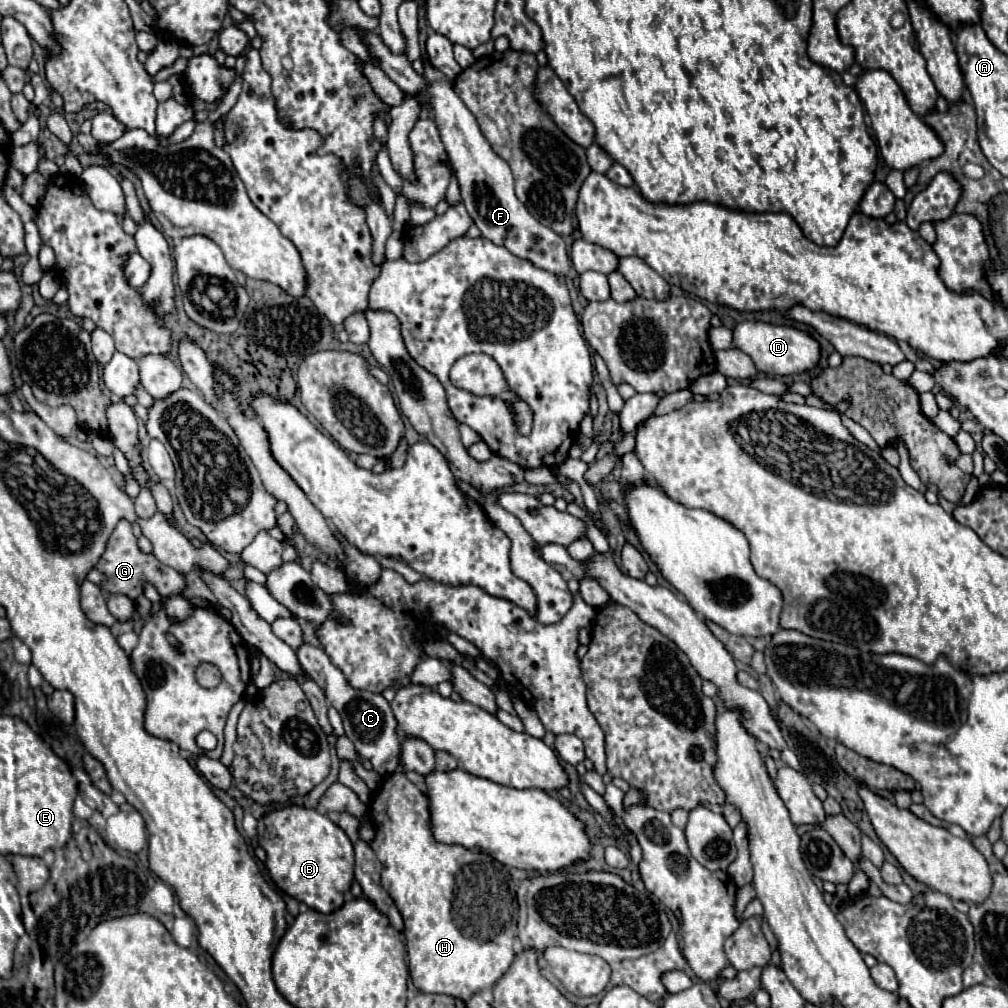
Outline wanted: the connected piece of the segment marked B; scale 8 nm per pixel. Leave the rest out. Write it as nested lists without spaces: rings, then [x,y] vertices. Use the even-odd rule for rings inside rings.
[[[288,806],[266,814],[258,824],[258,836],[260,836],[260,846],[266,850],[268,856],[266,858],[268,874],[282,892],[322,914],[330,914],[344,904],[344,894],[350,890],[354,880],[354,850],[344,830],[338,828],[334,822],[330,822],[326,814],[302,806]]]

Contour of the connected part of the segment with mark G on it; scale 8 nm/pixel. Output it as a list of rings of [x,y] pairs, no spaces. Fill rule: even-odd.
[[[120,520],[112,532],[112,536],[108,538],[106,544],[106,552],[100,556],[96,570],[104,574],[104,582],[100,584],[106,592],[110,594],[124,594],[132,600],[136,600],[142,594],[142,586],[146,582],[154,584],[156,590],[160,592],[160,596],[172,596],[172,594],[182,594],[186,590],[186,582],[184,576],[180,572],[176,572],[174,568],[158,562],[154,558],[154,554],[144,554],[138,544],[136,544],[136,536],[132,534],[132,526],[128,520]]]

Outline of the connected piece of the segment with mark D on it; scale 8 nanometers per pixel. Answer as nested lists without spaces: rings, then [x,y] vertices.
[[[740,322],[734,328],[734,346],[746,352],[756,368],[768,376],[796,376],[806,370],[816,368],[820,360],[820,344],[808,332],[802,332],[794,326],[776,326],[768,322]]]

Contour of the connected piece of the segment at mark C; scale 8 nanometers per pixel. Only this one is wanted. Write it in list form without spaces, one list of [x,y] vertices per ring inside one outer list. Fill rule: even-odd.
[[[304,644],[296,650],[298,660],[302,664],[302,668],[310,674],[312,680],[318,682],[318,686],[324,690],[326,698],[330,700],[330,704],[338,710],[338,714],[342,716],[344,722],[344,730],[346,736],[352,740],[352,744],[356,746],[358,754],[362,758],[366,758],[372,768],[382,774],[382,776],[390,776],[396,766],[398,766],[398,752],[400,752],[400,736],[398,736],[398,722],[392,714],[390,704],[386,702],[386,698],[382,694],[374,694],[368,690],[354,690],[346,676],[342,674],[342,670],[338,670],[328,654],[316,646]]]

